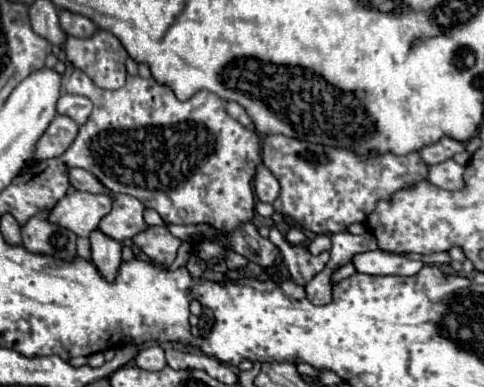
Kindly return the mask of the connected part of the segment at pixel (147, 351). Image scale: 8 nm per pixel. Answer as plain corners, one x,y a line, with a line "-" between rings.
146,345
138,351
138,355
134,357
136,365
144,371
162,371
166,367
166,359
164,359
164,349
160,345

